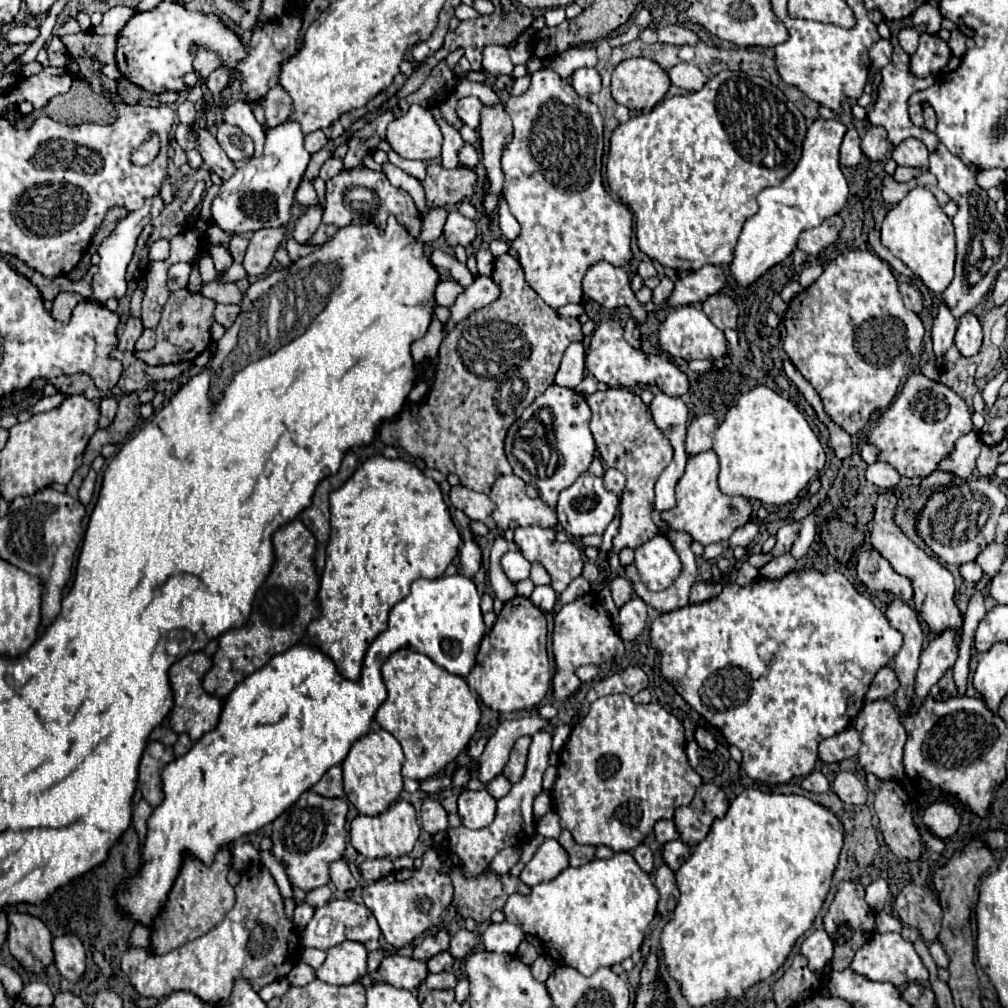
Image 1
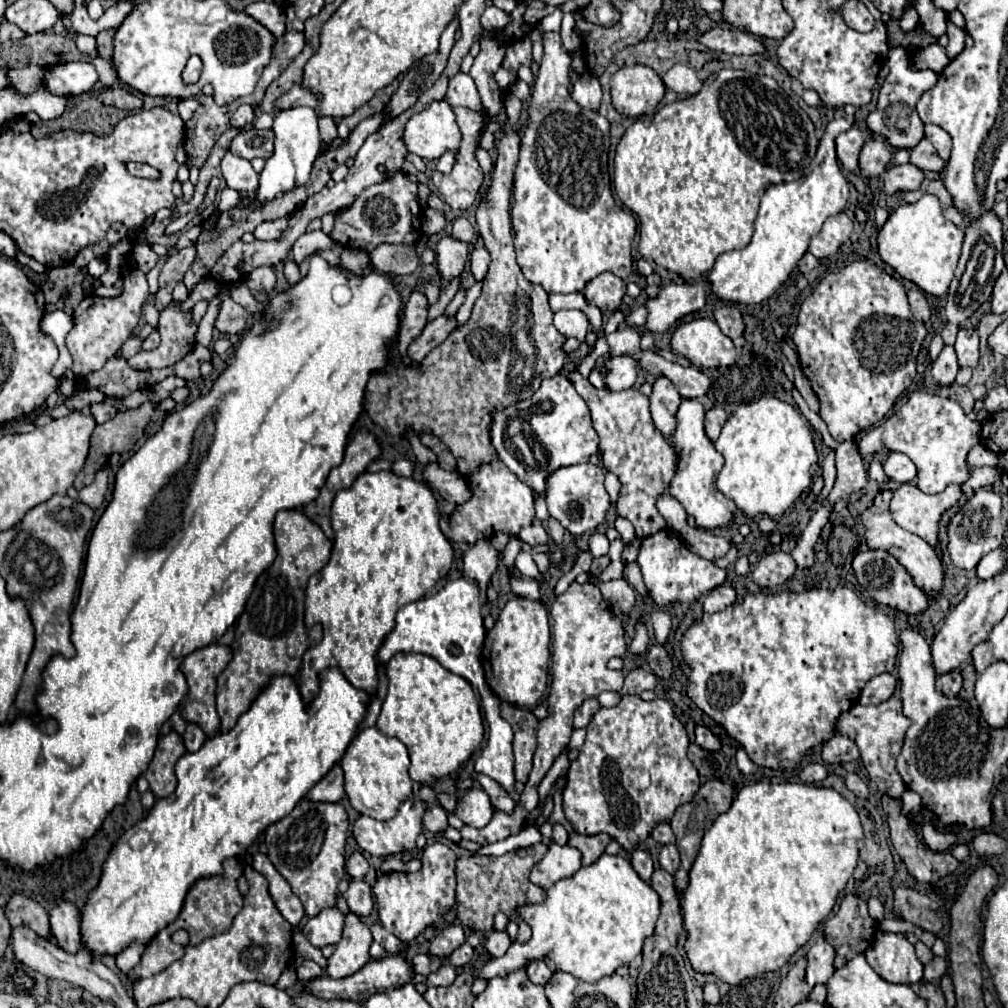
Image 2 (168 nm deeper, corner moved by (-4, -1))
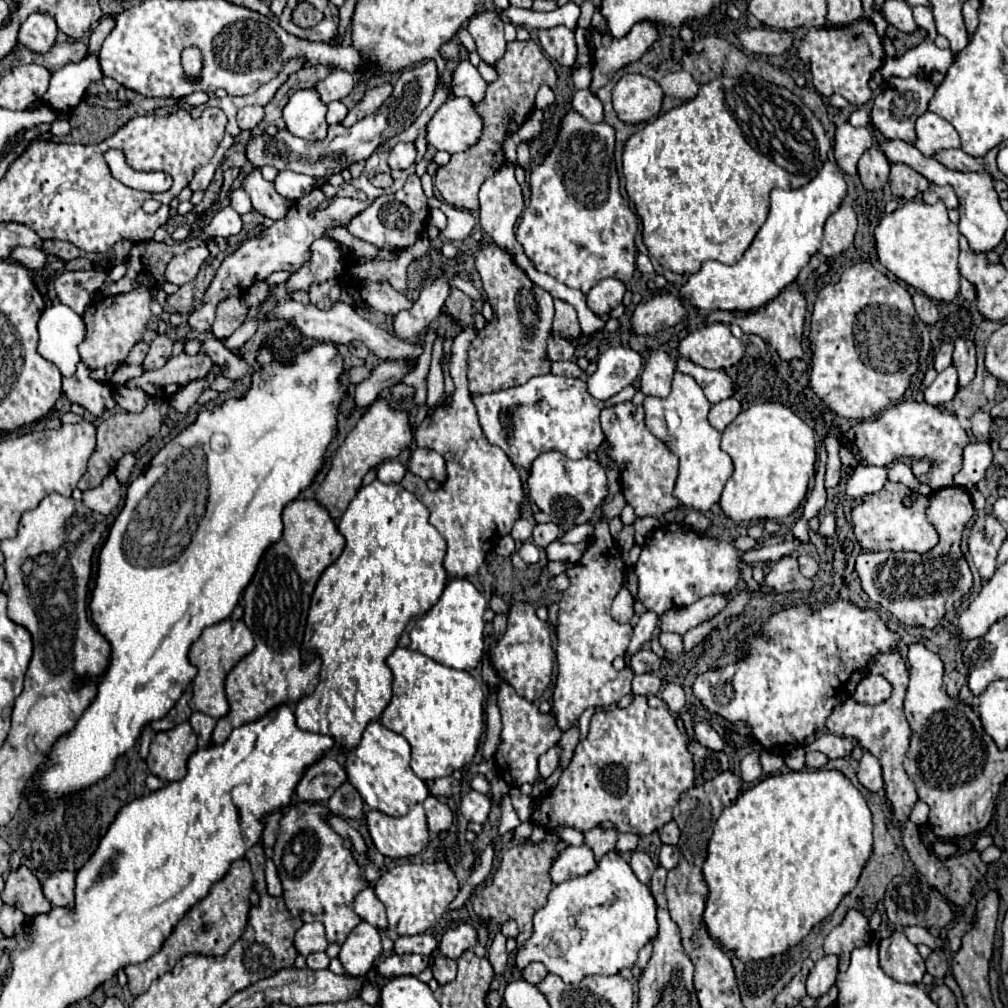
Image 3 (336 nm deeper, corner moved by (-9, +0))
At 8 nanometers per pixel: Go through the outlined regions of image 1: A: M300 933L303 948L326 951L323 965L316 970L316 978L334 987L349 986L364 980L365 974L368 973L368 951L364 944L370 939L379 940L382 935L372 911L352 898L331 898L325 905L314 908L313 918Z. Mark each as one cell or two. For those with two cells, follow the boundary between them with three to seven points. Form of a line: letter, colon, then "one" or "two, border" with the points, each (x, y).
A: two, border (363, 944), (356, 940), (343, 940), (326, 951)

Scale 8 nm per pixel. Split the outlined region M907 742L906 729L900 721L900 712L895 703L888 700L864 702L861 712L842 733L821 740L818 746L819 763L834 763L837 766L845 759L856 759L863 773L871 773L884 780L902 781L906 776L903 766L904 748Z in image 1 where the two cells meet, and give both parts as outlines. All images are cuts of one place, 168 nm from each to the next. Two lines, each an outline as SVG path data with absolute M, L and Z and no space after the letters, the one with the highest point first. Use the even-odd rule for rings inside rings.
M891 699L864 702L861 712L852 720L852 726L861 734L861 747L856 759L859 769L863 767L863 773L871 773L879 779L902 781L906 776L903 757L907 733L895 703Z
M853 726L842 733L821 740L818 746L819 763L834 763L837 766L845 759L857 759L861 747L861 734Z

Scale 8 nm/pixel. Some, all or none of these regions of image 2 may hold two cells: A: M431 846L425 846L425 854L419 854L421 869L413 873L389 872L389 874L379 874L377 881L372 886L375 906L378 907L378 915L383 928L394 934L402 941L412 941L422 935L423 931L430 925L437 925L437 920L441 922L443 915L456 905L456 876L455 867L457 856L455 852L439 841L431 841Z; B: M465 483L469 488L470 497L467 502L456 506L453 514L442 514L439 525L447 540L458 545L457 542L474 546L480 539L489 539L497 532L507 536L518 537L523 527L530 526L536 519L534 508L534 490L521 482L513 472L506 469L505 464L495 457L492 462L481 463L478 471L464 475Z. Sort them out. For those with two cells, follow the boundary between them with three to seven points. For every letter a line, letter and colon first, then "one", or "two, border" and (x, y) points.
A: one
B: one

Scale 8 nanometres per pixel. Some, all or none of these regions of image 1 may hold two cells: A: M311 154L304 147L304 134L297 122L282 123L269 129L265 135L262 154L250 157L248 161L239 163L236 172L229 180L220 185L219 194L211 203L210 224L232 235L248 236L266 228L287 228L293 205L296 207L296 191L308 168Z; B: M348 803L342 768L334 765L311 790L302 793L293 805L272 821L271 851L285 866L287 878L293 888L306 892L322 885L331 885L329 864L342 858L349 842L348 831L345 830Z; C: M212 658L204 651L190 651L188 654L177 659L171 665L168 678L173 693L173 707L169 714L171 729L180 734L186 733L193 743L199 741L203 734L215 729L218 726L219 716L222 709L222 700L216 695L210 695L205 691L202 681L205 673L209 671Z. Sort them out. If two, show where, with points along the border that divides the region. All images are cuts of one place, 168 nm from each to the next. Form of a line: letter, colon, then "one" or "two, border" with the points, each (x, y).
A: one
B: two, border (309, 790), (327, 797), (345, 798)
C: one

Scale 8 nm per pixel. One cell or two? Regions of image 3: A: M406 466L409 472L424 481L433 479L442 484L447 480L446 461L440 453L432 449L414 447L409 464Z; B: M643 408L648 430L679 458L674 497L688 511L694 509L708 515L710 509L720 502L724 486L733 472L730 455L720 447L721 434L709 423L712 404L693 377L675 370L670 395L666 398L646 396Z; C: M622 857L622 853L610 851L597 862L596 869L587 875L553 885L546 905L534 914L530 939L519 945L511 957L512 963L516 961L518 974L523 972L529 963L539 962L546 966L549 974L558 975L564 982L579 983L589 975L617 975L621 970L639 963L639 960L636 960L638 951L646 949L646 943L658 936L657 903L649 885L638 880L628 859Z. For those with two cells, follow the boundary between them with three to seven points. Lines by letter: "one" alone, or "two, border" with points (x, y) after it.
A: one
B: one
C: one

